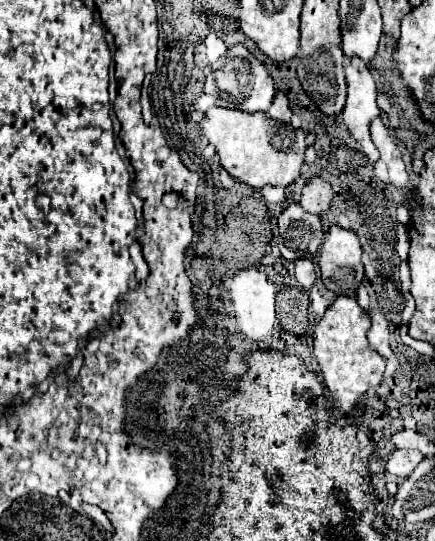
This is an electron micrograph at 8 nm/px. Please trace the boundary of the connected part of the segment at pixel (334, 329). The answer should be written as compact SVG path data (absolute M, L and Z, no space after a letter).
M339 296L323 314L321 322L315 326L313 332L313 356L321 366L323 372L323 380L325 380L325 388L331 394L331 400L335 402L335 406L341 408L341 412L351 412L357 404L357 400L361 396L365 396L371 388L379 386L383 372L385 372L385 358L379 356L367 342L367 330L371 328L371 320L367 316L367 312L355 302L355 298L349 296Z

